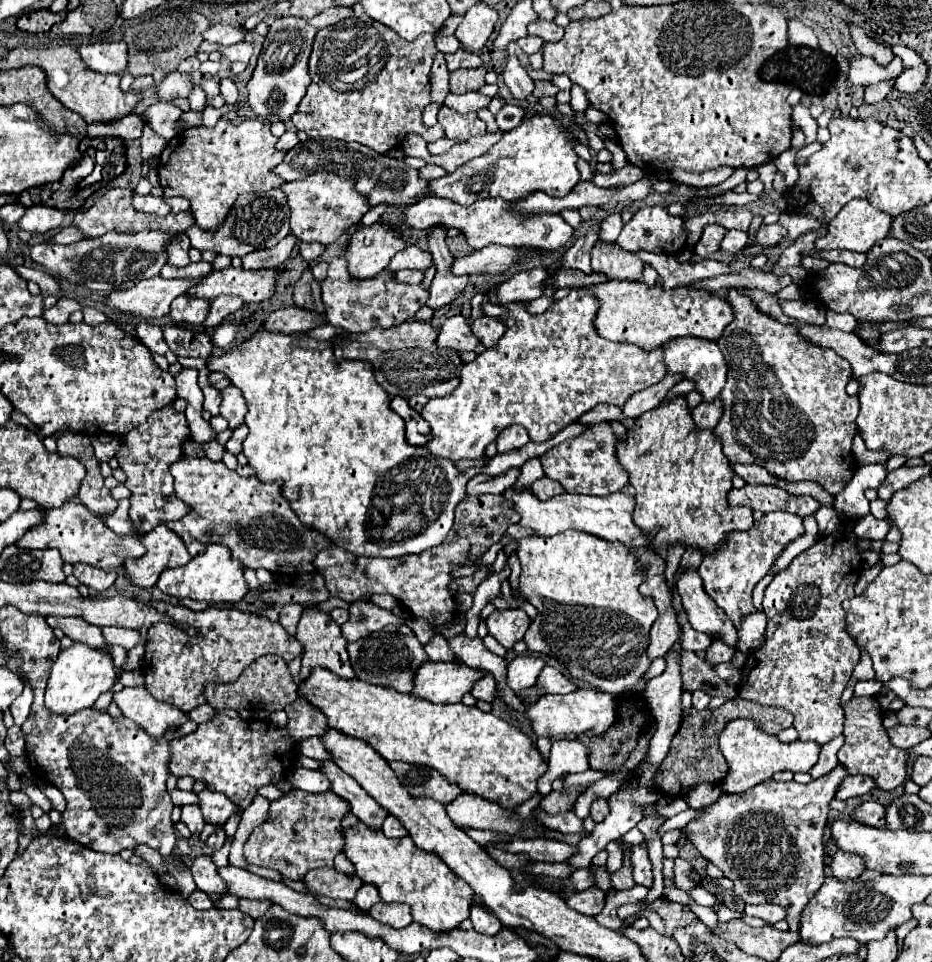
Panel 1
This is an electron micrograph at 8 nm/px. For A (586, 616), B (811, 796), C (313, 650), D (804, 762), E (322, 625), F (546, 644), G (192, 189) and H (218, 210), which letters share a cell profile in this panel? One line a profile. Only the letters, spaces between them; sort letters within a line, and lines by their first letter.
A F
B
C E
D
G H

